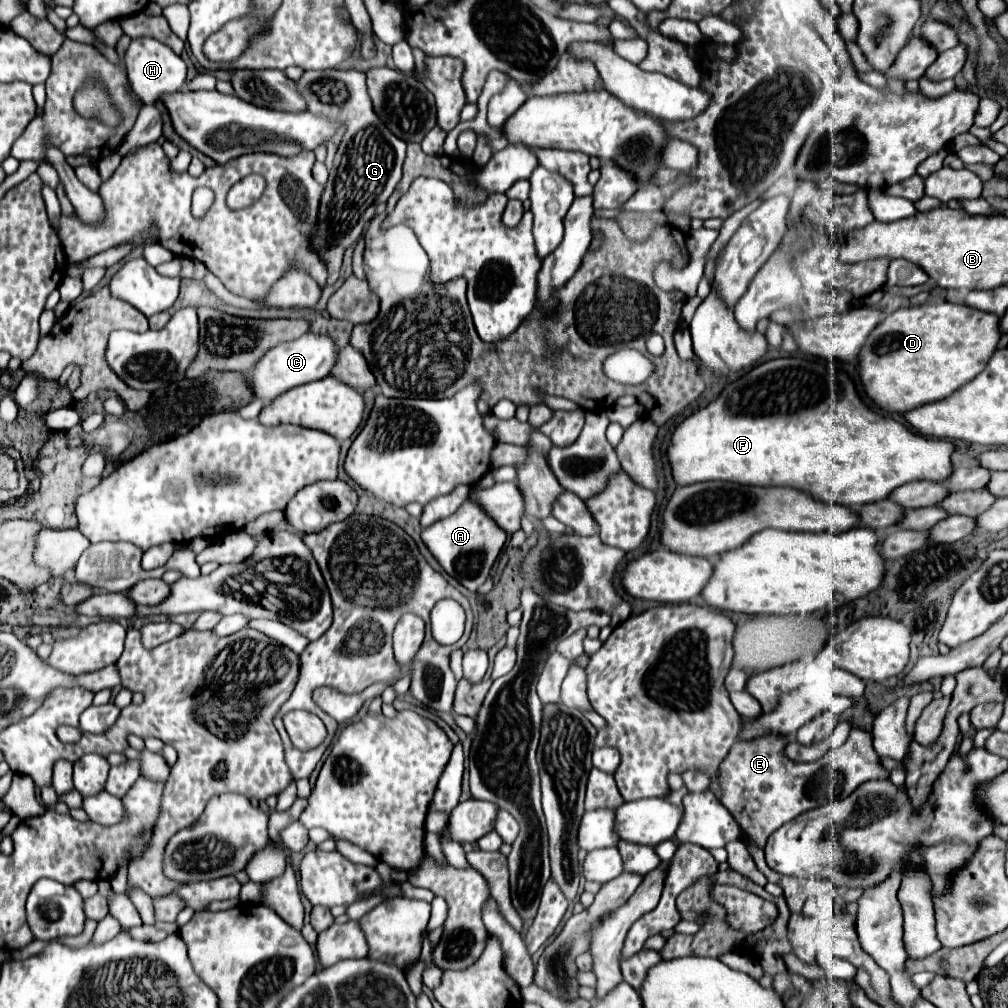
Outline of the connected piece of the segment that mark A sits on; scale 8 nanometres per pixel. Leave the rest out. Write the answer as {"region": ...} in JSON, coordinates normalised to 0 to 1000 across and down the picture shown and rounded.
{"region":[[[462,496],[448,512],[442,512],[421,524],[419,536],[446,571],[450,571],[466,587],[472,587],[482,577],[484,567],[502,538],[502,528],[496,526],[474,500]]]}

